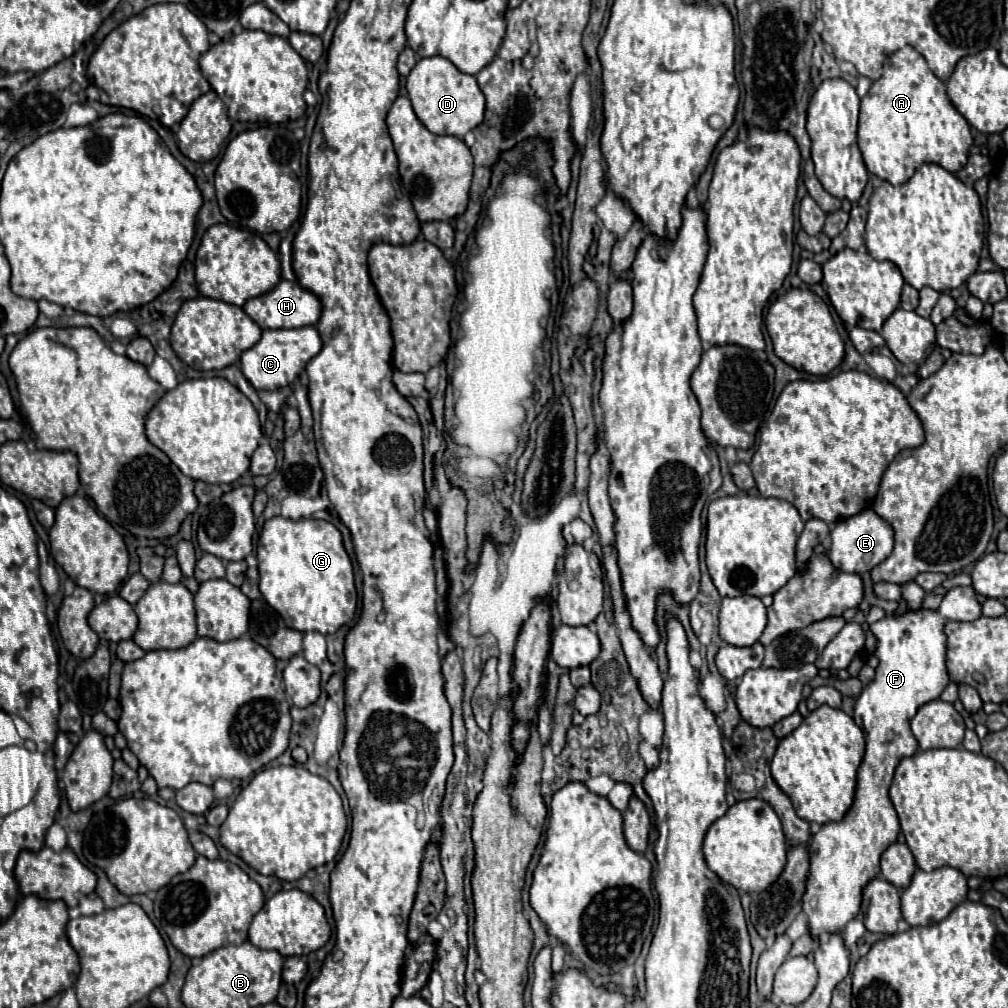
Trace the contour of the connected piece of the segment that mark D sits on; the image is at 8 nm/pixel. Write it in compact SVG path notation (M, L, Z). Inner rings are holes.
M443 56L421 58L407 76L407 92L417 118L433 134L451 134L463 138L469 130L477 128L483 122L485 96L475 76L459 72L457 66Z

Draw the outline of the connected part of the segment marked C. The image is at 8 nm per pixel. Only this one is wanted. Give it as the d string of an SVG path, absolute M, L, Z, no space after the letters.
M303 326L293 330L263 330L261 340L241 354L241 370L255 390L277 390L291 384L307 366L307 362L319 354L323 342L315 326Z

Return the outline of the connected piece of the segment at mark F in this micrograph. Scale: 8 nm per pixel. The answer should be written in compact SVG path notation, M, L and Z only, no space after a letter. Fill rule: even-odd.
M957 586L947 590L943 596L939 610L931 608L919 608L919 610L905 610L903 614L889 612L883 620L871 624L871 632L877 638L875 656L879 660L879 666L875 668L873 680L861 690L861 694L855 700L855 722L865 732L867 750L857 770L857 786L855 786L855 800L843 820L839 822L827 822L821 826L821 830L809 840L809 852L811 852L811 872L807 880L807 890L803 894L803 912L809 918L809 930L813 936L829 934L833 930L843 930L849 920L853 920L859 914L861 898L863 898L863 886L873 880L879 874L879 858L891 846L899 836L899 816L889 800L889 786L893 780L895 766L905 758L913 756L919 748L915 736L910 728L910 720L917 713L917 708L939 698L945 686L949 684L949 672L945 666L945 624L953 620L977 620L981 616L981 602L977 600L977 594L973 586Z

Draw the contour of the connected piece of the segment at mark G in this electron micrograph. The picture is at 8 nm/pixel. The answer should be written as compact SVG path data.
M275 516L263 524L257 542L257 562L259 562L259 588L263 598L273 606L287 622L289 628L309 632L321 630L321 634L333 634L339 626L351 622L357 608L357 590L353 580L351 560L343 548L341 532L327 520L287 520Z

